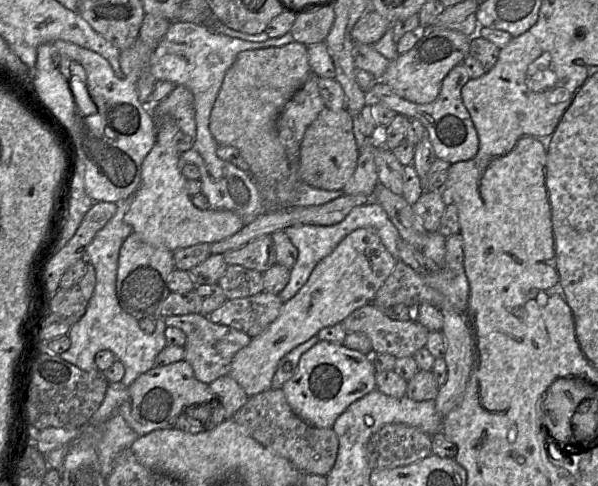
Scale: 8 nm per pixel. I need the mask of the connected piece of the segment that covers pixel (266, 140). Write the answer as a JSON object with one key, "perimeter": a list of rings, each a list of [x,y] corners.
{"perimeter":[[[293,41],[279,47],[240,52],[227,70],[211,110],[209,130],[219,145],[236,147],[255,178],[279,181],[288,178],[290,166],[276,122],[288,100],[311,74],[308,46]]]}

